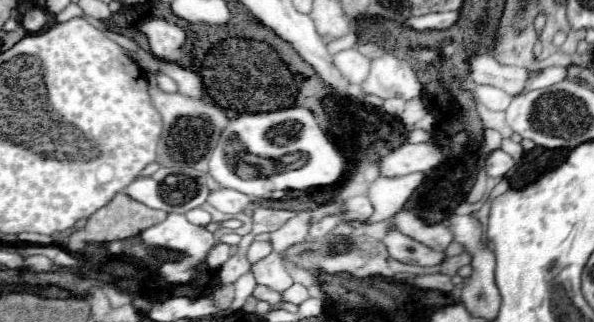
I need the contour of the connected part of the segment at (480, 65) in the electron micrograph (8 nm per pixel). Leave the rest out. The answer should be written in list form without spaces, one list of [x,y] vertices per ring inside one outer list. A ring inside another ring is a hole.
[[[474,52],[468,58],[468,76],[476,84],[490,84],[512,96],[520,94],[526,82],[536,74],[540,74],[540,70],[532,72],[528,68],[502,66],[490,54],[482,54],[482,52]]]

